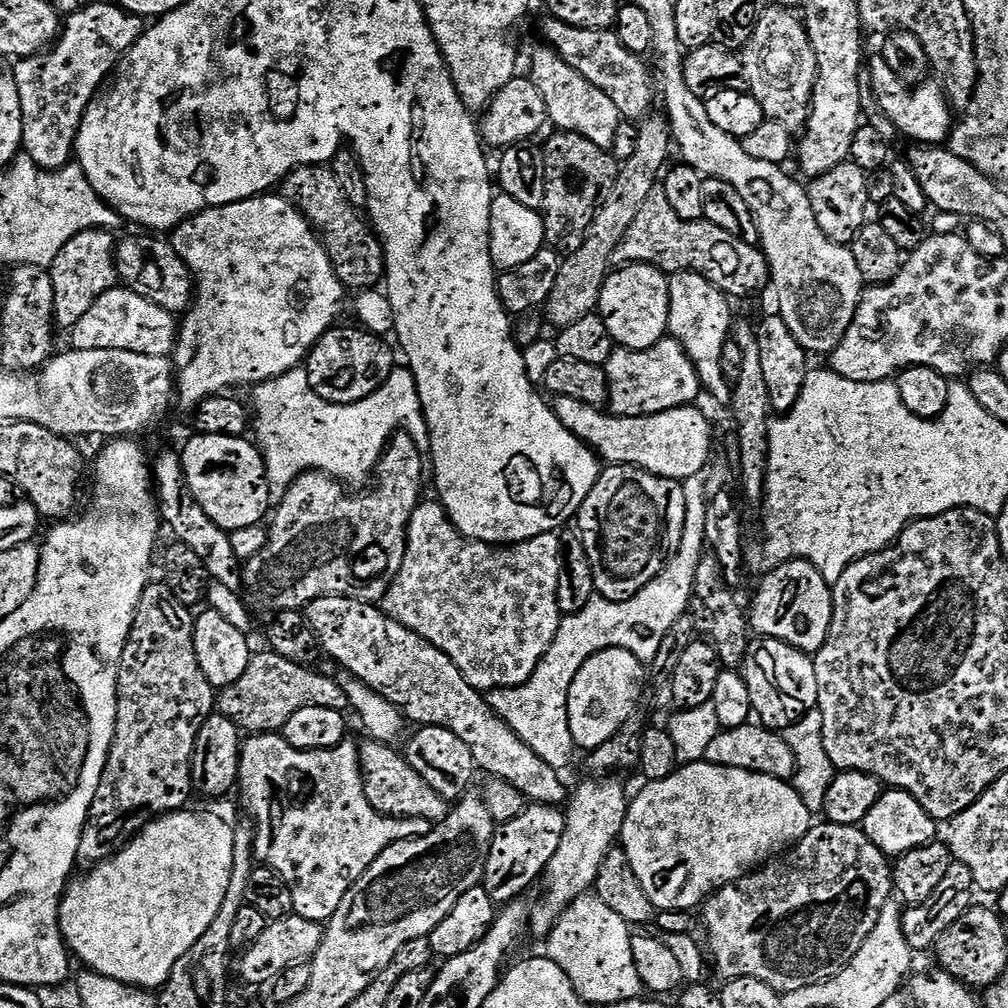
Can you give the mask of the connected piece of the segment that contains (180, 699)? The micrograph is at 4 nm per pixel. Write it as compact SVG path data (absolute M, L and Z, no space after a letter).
M157 582L153 588L152 585L145 587L142 598L138 602L136 617L132 623L132 629L128 635L126 646L122 650L120 669L116 675L116 729L114 730L114 738L108 751L108 761L102 770L102 778L98 782L98 790L94 794L94 802L88 811L88 820L84 824L84 830L90 830L92 834L100 826L118 826L121 823L120 819L134 812L156 812L152 814L179 812L189 807L188 799L194 796L192 786L192 755L196 749L196 739L202 730L202 726L208 721L209 716L213 715L214 709L217 707L218 692L206 678L206 674L202 674L202 670L198 666L198 658L194 650L194 638L192 637L194 616L193 613L190 614L188 612L191 611L185 605L179 604L172 597L172 591L160 582Z

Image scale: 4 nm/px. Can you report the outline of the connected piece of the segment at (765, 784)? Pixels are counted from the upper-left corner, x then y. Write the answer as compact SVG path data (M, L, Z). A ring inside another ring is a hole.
M707 762L685 763L677 767L666 779L648 782L644 786L645 788L636 797L634 795L631 797L628 813L625 815L624 828L618 840L646 898L660 912L688 912L695 904L696 907L703 905L704 901L719 888L740 880L749 872L767 864L769 860L779 857L785 850L791 849L792 845L798 843L814 824L813 813L804 804L800 792L787 779L775 774L748 772L745 769L728 768L726 765L714 765Z

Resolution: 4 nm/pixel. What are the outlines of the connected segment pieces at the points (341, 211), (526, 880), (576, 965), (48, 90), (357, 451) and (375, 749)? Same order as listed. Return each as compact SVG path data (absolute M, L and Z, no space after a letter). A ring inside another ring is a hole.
M303 165L289 173L288 177L283 179L280 186L281 195L287 201L294 204L304 217L307 218L313 229L320 233L321 243L324 245L324 251L331 260L332 268L335 270L335 276L339 279L341 285L353 292L360 292L371 289L376 283L381 283L384 276L384 249L376 234L369 228L364 221L359 220L355 210L346 200L346 196L337 180L330 172L329 167L321 165Z
M529 803L524 811L520 812L512 821L501 823L495 829L492 844L489 846L489 854L484 862L484 874L482 887L486 894L497 906L507 906L517 899L519 892L524 892L532 883L539 881L545 868L548 867L550 858L554 856L554 850L558 850L558 842L562 840L564 830L565 813L559 807L551 804Z
M585 894L568 905L566 919L555 924L548 933L546 955L567 974L581 1000L589 1006L614 1006L623 1000L638 1000L642 996L640 975L632 965L632 937L626 921L614 914L595 894Z
M92 2L80 12L69 15L51 47L15 61L18 98L22 104L22 152L39 168L55 170L73 159L76 135L88 103L113 75L119 60L146 31L141 17L112 4Z
M404 366L393 367L376 392L352 405L323 401L310 388L303 367L291 368L278 378L255 385L253 392L256 392L252 396L256 403L255 439L264 458L266 483L276 498L283 496L304 472L325 472L345 486L367 485L394 434L403 430L417 442L428 439L416 380Z
M371 738L359 745L360 778L366 802L374 806L374 810L383 816L392 816L395 820L426 820L439 822L448 815L450 804L408 765L407 759L395 752L392 744L381 744Z

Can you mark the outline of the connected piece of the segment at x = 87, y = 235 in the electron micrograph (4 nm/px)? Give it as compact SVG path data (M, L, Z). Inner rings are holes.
M88 228L74 234L74 238L70 238L66 246L62 246L62 250L58 250L58 258L54 258L50 269L57 325L65 324L65 329L71 330L80 321L82 314L86 314L86 310L94 306L96 299L117 283L114 261L117 241L112 240L112 236L111 231Z

